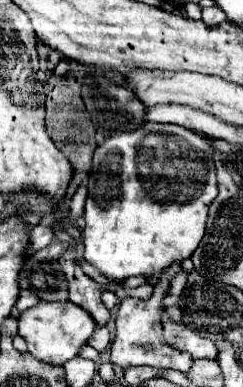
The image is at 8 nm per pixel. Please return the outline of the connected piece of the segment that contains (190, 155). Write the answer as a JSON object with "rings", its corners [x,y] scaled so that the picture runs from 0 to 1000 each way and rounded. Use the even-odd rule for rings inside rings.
{"rings":[[[609,315],[551,341],[502,341],[436,357],[436,367],[387,393],[379,450],[362,465],[362,486],[387,501],[354,512],[346,543],[346,667],[469,724],[510,724],[568,708],[617,713],[667,703],[716,677],[782,667],[840,610],[856,532],[897,501],[872,398],[881,382],[831,346],[724,320]]]}

